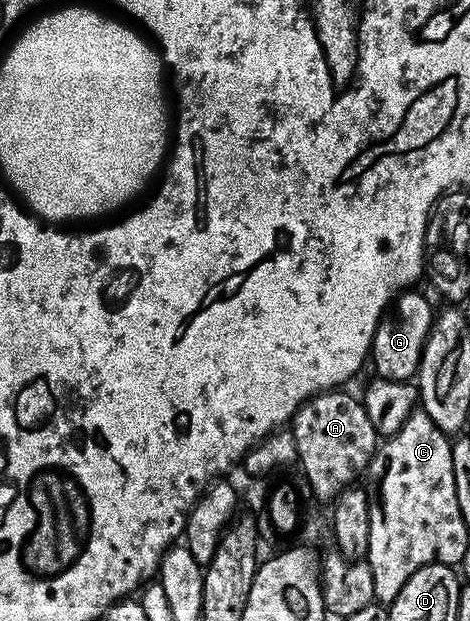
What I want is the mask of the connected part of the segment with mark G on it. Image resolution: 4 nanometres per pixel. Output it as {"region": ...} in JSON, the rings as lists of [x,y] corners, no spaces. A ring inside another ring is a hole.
{"region":[[[410,289],[400,292],[375,329],[371,348],[371,367],[373,363],[374,369],[377,370],[374,372],[382,379],[400,383],[412,380],[420,369],[420,359],[423,357],[424,345],[434,318],[435,311],[420,290]]]}

